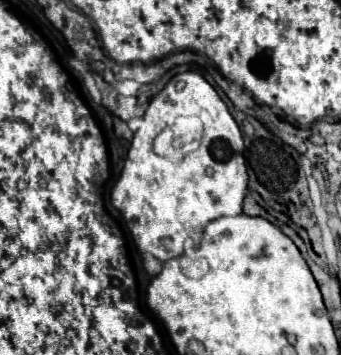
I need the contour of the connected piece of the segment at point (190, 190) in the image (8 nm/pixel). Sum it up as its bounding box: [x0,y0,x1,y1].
[110,70,248,262]

